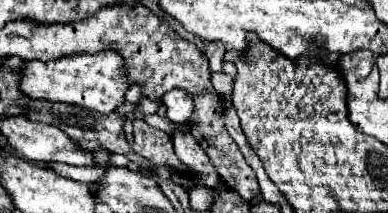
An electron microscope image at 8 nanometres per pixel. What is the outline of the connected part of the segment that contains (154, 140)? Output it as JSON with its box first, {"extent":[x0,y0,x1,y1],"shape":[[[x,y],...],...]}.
{"extent":[133,119,189,175],"shape":[[[135,119],[133,121],[133,135],[135,135],[135,139],[133,139],[133,151],[137,155],[145,157],[153,165],[171,165],[179,173],[189,175],[187,167],[173,153],[171,137],[165,131],[147,125],[143,119]]]}

